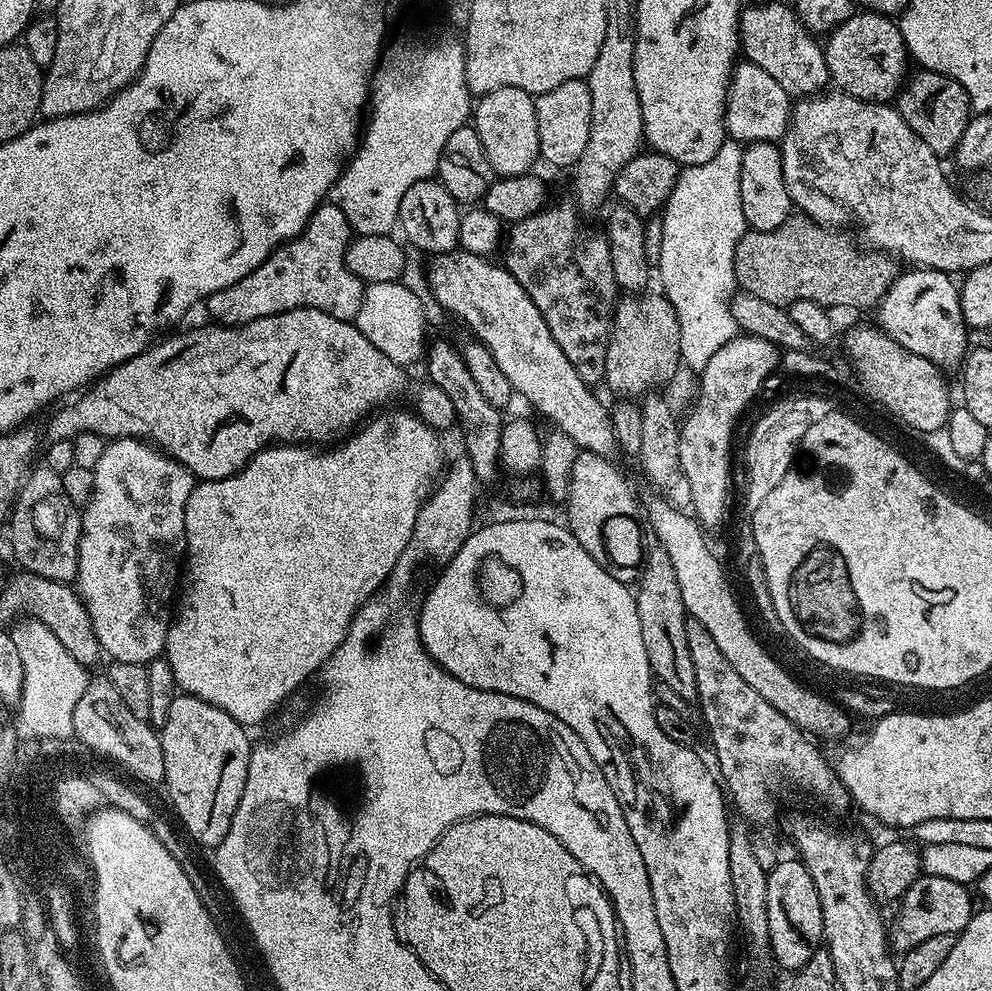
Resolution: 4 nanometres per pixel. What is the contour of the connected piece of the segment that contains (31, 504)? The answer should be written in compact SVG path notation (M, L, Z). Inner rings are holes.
M46 466L33 467L20 485L20 492L10 513L12 552L20 563L19 567L42 578L75 581L81 515L81 509L74 502L70 502L70 497L66 495L60 473Z

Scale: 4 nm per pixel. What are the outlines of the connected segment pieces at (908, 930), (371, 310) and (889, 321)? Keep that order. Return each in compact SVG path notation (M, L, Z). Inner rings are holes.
M922 874L907 888L898 901L900 909L896 917L890 920L886 937L891 951L903 954L918 946L918 942L926 942L926 938L935 938L938 934L956 936L972 921L974 896L965 885L954 882L950 878Z
M403 283L369 284L365 287L362 306L358 306L358 314L354 321L358 330L386 354L394 363L409 366L426 352L424 340L424 304Z
M913 267L904 271L897 275L896 281L889 286L888 292L879 302L879 327L892 336L894 342L906 346L906 350L914 350L914 354L922 354L922 358L934 362L942 370L949 370L948 368L952 367L955 369L966 355L960 348L960 330L962 330L962 346L970 346L970 329L964 323L957 281L952 281L955 279L949 273L939 272L933 268Z

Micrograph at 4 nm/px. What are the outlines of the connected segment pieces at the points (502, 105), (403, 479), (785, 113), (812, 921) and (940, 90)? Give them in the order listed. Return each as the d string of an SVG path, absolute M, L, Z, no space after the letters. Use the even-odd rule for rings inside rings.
M503 88L479 97L474 104L474 127L497 177L531 173L532 163L540 160L536 102L526 90Z
M400 408L393 412L384 411L388 410L377 411L371 419L331 446L319 448L277 443L262 449L242 471L221 480L205 480L193 487L186 502L186 563L182 568L182 587L178 592L178 607L172 623L168 625L163 650L163 655L170 662L170 670L174 670L174 682L181 693L197 696L204 702L226 710L230 718L242 725L260 724L295 688L302 687L315 672L317 675L328 663L334 650L342 646L356 611L383 589L398 558L402 558L414 534L420 508L433 491L446 464L440 440L436 437L439 436L437 429L421 420L415 411L403 412Z
M741 61L733 69L732 81L728 86L727 106L725 108L725 129L727 135L742 144L766 141L781 141L787 132L792 118L793 99L766 70Z
M777 859L768 869L766 886L766 914L770 938L768 946L771 959L777 960L784 968L795 970L806 966L812 953L821 947L824 940L824 923L822 922L822 902L818 902L818 886L810 878L810 870L800 859Z
M920 70L917 73L916 77L913 75L901 88L900 95L894 101L894 107L897 112L902 114L906 126L910 126L910 130L914 130L914 134L918 134L918 138L922 138L922 142L926 142L926 146L930 146L930 150L934 150L936 156L941 158L951 157L966 130L968 121L974 115L972 101L968 98L968 91L958 82L951 80L950 77L943 76L941 72Z

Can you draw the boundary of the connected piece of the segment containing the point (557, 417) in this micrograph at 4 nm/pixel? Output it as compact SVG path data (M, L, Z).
M457 250L454 252L441 252L431 257L432 265L428 268L428 288L432 291L432 296L445 308L448 312L453 312L458 319L464 320L464 324L469 328L471 335L480 343L486 345L490 350L490 354L494 354L494 362L498 362L498 366L502 369L502 374L506 374L506 378L510 378L512 383L513 393L517 397L525 396L542 415L548 419L553 420L555 427L567 433L569 437L576 443L577 449L593 452L599 456L611 457L612 451L617 451L618 445L616 443L616 431L612 428L612 418L609 409L604 409L604 404L595 396L593 389L587 382L580 377L578 370L574 370L574 366L570 366L570 358L566 358L566 354L562 354L562 346L558 346L558 342L554 342L554 338L550 334L550 326L546 326L546 318L542 318L542 314L538 310L538 306L534 306L534 302L530 298L530 294L526 294L526 290L522 290L520 283L514 279L514 277L508 273L508 269L501 266L499 263L491 264L491 259L479 256L473 252L466 252L463 250Z

